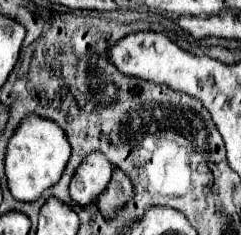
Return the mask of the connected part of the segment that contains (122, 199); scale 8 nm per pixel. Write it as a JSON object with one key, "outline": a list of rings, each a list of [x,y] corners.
{"outline":[[[114,169],[110,187],[100,195],[100,199],[96,199],[96,205],[106,219],[112,219],[112,217],[116,217],[118,209],[124,207],[132,197],[134,197],[134,185],[132,185],[130,177],[126,173],[122,173],[120,169]]]}

